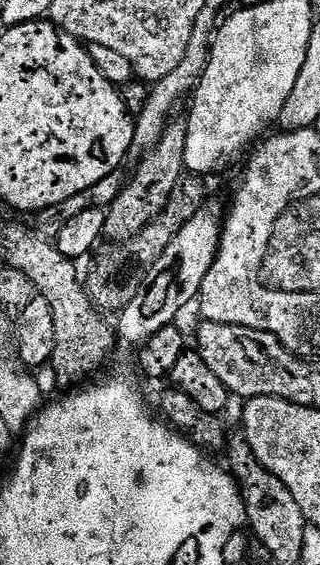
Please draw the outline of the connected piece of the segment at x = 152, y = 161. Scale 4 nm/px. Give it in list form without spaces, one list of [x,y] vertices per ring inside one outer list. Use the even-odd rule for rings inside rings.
[[[171,121],[167,123],[157,145],[137,160],[135,167],[138,168],[135,169],[134,176],[125,180],[119,195],[105,208],[104,236],[107,240],[121,241],[127,235],[135,235],[143,231],[162,212],[172,197],[172,193],[180,186],[181,179],[178,178],[186,171],[185,148],[185,122]]]

